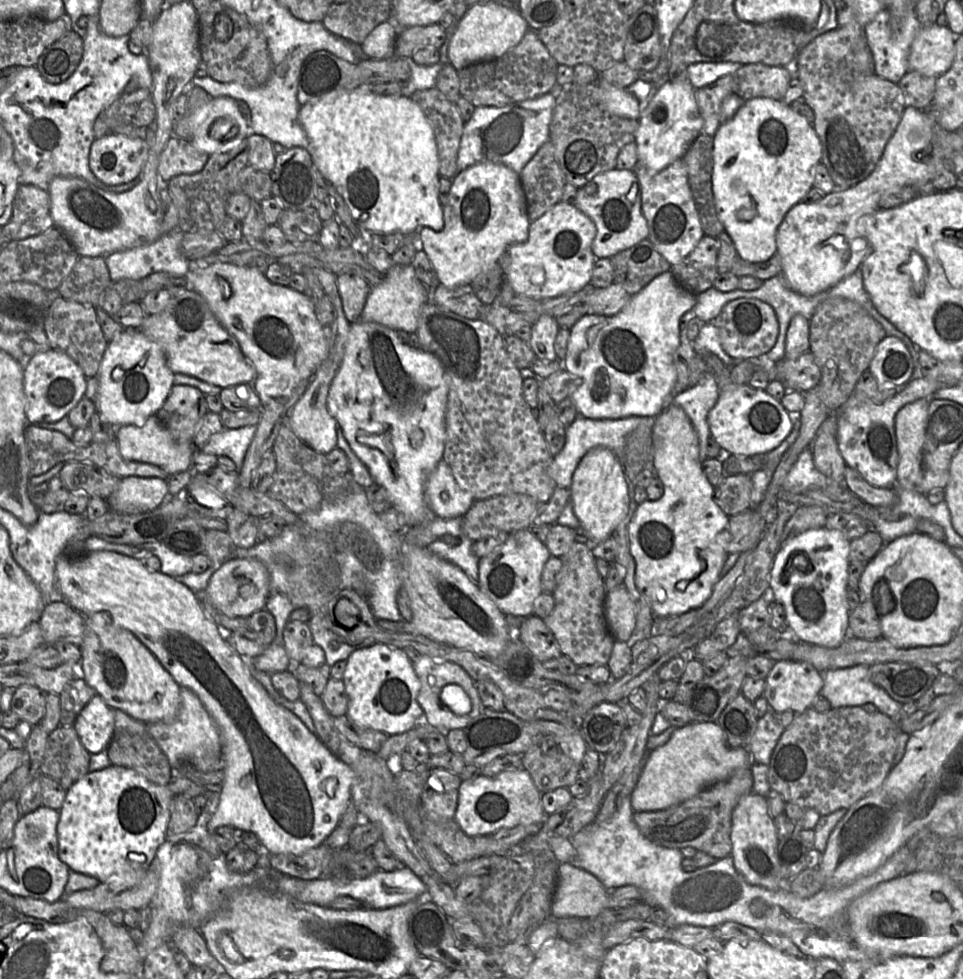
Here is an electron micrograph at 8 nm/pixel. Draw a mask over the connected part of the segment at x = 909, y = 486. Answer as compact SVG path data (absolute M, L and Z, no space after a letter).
M921 398L907 403L895 416L899 455L896 485L910 491L919 492L929 400Z

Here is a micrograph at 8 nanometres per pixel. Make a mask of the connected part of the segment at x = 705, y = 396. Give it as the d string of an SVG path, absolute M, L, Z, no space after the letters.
M707 371L706 375L693 387L678 393L674 396L672 403L681 407L690 419L699 438L699 459L703 462L707 458L706 447L711 436L710 428L707 422L707 415L714 407L719 397L719 386L714 374Z

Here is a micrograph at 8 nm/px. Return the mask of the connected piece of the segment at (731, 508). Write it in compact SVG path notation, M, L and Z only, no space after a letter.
M750 474L724 476L715 486L715 498L724 512L731 517L751 507L752 489Z

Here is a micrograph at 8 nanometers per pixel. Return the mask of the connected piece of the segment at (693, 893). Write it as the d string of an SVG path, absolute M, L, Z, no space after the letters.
M631 795L623 799L620 809L610 819L602 822L593 821L581 829L570 840L576 850L575 859L572 865L582 868L599 881L608 890L633 885L640 888L644 893L644 903L653 908L664 909L670 917L670 927L681 925L692 925L701 927L717 927L725 922L736 922L756 931L775 931L781 933L791 940L797 938L799 943L808 942L811 934L801 932L801 923L805 927L818 927L824 917L834 915L838 917L839 912L846 908L849 898L858 893L858 887L864 883L869 883L867 891L878 884L896 878L904 874L906 855L908 849L901 847L892 858L888 859L882 866L867 874L869 880L863 881L858 878L855 881L838 888L824 888L809 898L799 898L788 889L771 890L764 887L749 884L734 867L732 855L717 860L716 863L700 868L694 872L686 872L682 868L682 861L685 858L680 849L665 848L654 844L647 839L637 827L634 821L634 810L631 805Z

